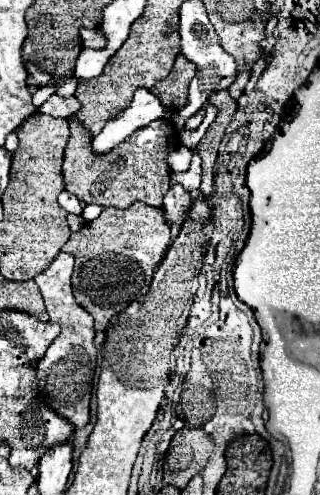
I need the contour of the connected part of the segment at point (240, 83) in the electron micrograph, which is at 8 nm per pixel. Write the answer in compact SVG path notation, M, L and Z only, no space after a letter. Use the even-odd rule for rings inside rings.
M242 72L242 74L238 74L238 78L230 84L230 88L228 88L228 92L238 100L240 98L240 94L242 94L242 90L244 90L244 86L246 86L246 82L248 82L248 78L250 78L250 74L248 72Z

